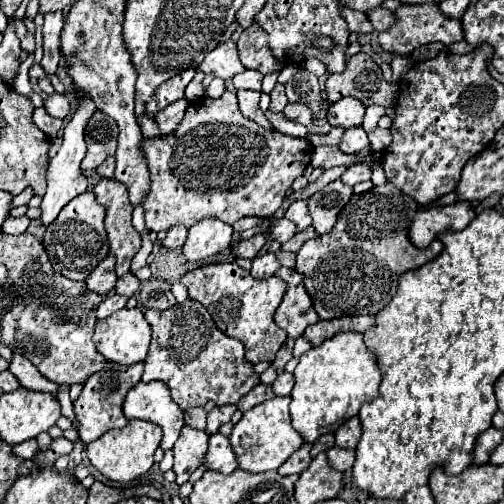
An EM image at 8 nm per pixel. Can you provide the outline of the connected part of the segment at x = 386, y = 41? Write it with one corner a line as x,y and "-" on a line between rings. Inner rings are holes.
424,3
424,5
400,5
394,11
394,25
382,33
378,33
378,45
392,53
392,55
400,55
400,57
408,57
414,49
440,41
444,45
452,45
456,41
464,39
464,31
460,25
460,19
452,19
446,17
440,7
436,3

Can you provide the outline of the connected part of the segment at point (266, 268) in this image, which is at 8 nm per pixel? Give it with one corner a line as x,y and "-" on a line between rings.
266,253
266,255
260,255
260,257
256,257
256,259
252,261
250,273
252,273
252,277
256,277
256,279
268,279
268,277
272,277
278,269
280,269
278,257
276,257
274,253

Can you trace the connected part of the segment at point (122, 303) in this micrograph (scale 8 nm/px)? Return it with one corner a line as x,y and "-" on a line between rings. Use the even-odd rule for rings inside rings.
112,295
112,297
104,297
104,301
98,305
98,309
96,309
96,317
98,319
106,319
106,317
110,317
112,313
116,313
116,311
120,311
120,309
124,309
126,307
126,297
122,297
122,295

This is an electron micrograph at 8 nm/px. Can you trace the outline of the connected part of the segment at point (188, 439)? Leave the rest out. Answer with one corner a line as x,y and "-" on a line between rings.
184,425
176,441
176,455
174,455
174,467
172,467
176,471
178,485
186,483
188,477
204,463
206,451
208,451
208,435
204,431

